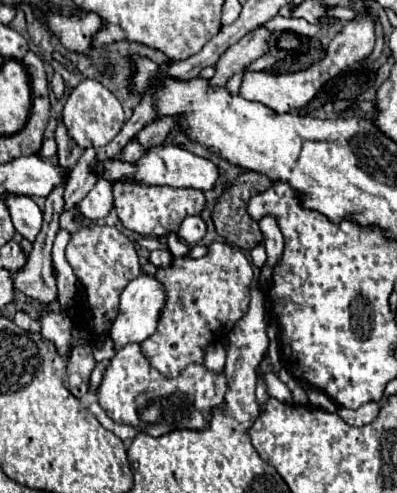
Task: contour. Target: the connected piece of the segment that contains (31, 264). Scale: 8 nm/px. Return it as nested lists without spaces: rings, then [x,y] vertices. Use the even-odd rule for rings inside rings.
[[[58,186],[58,188],[52,190],[52,194],[46,198],[42,230],[40,230],[40,234],[36,236],[36,242],[34,242],[34,246],[32,246],[28,264],[24,266],[24,270],[16,272],[16,290],[24,292],[28,298],[38,300],[38,302],[44,304],[44,306],[52,304],[52,302],[58,298],[56,278],[52,276],[52,256],[50,256],[50,250],[52,250],[52,242],[54,242],[54,238],[56,238],[56,234],[58,234],[58,230],[60,230],[60,228],[58,228],[58,218],[60,218],[60,214],[62,214],[62,206],[64,206],[62,194],[64,194],[64,186]]]

